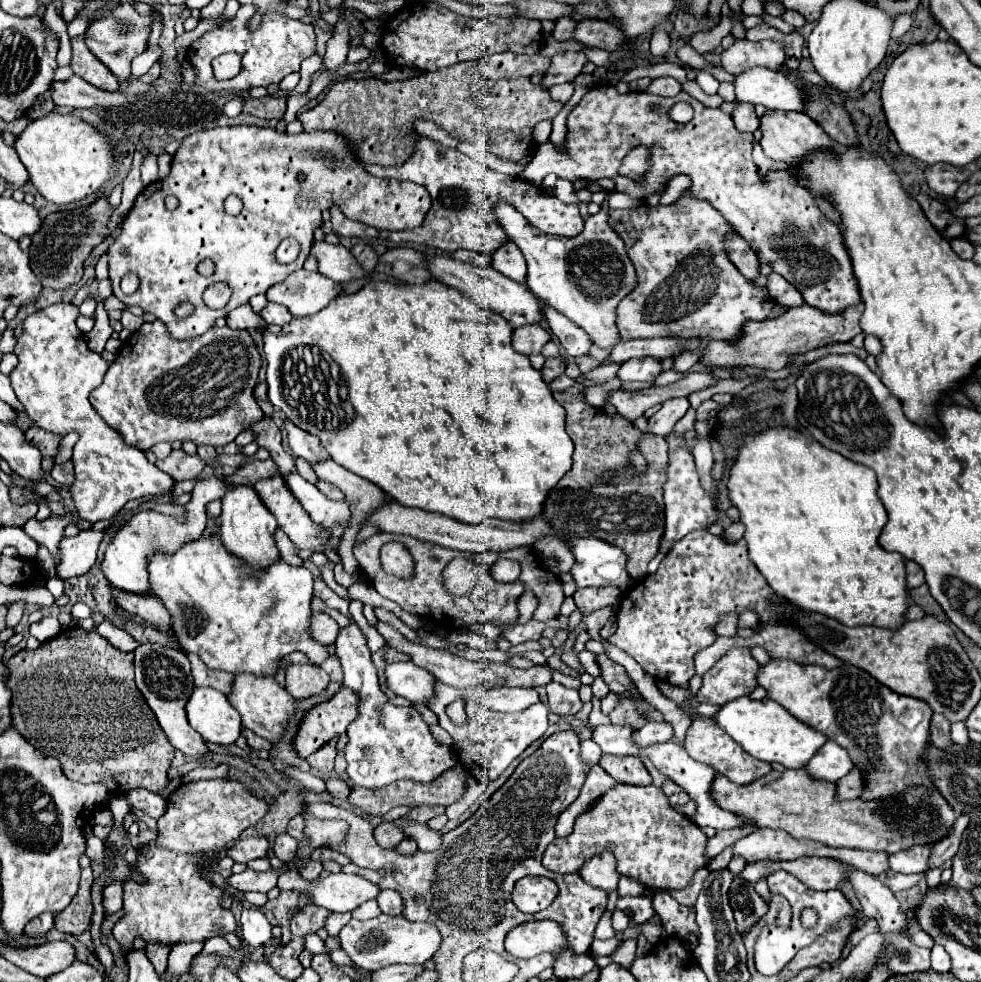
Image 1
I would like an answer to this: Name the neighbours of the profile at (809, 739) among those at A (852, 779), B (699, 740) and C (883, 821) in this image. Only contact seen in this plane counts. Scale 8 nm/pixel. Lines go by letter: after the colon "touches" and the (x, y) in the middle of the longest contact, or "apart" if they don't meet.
A: apart
B: touches (739, 743)
C: touches (795, 768)

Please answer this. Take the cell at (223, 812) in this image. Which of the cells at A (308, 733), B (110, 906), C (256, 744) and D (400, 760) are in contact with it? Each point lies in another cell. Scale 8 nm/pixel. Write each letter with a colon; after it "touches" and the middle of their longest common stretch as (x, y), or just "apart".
A: apart
B: touches (122, 893)
C: apart
D: apart

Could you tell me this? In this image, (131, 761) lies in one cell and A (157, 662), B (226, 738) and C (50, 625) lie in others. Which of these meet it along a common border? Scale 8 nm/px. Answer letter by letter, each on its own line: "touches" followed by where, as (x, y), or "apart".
A: touches (149, 705)
B: apart
C: touches (52, 637)

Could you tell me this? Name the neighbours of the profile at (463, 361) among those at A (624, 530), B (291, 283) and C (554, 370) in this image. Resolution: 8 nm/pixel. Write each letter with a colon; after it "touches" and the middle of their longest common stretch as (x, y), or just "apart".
A: touches (573, 449)
B: touches (320, 310)
C: touches (543, 379)

